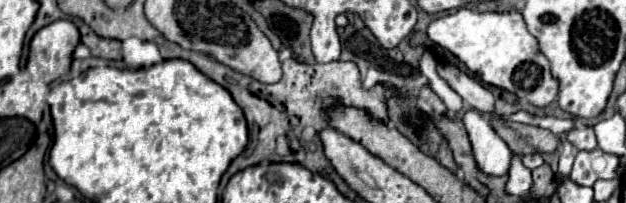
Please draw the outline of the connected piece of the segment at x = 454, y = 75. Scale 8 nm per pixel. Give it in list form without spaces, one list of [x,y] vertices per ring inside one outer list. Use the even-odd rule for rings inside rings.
[[[439,64],[437,72],[441,78],[445,78],[449,82],[449,86],[463,98],[465,104],[469,104],[471,108],[475,108],[479,112],[487,112],[487,114],[495,112],[493,94],[485,86],[481,86],[477,80],[473,80],[469,74],[457,70],[451,64]]]

